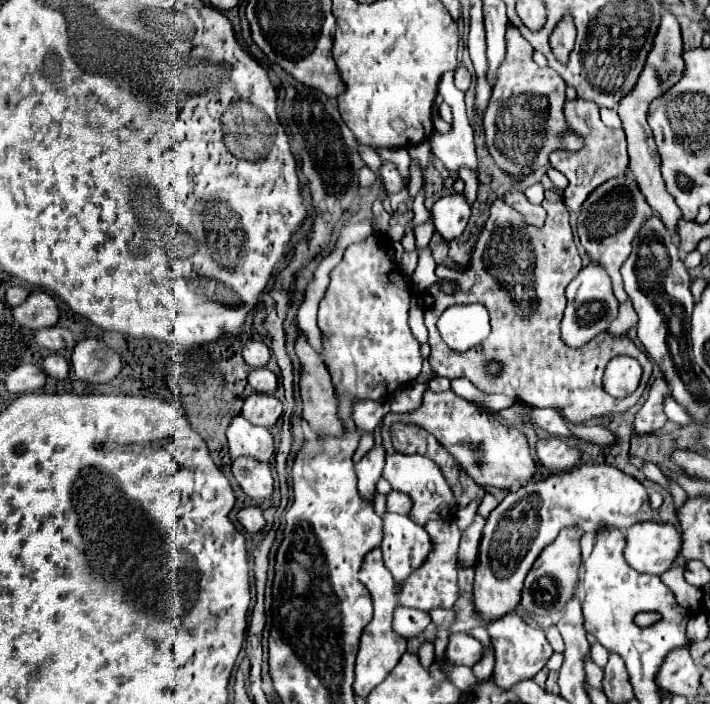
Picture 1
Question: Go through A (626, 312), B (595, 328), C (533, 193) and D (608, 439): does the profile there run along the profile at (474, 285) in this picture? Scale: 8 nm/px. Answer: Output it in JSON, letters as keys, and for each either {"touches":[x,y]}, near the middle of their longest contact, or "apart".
{"A":{"touches":[615,333]},"B":{"touches":[563,314]},"C":{"touches":[544,196]},"D":{"touches":[568,419]}}

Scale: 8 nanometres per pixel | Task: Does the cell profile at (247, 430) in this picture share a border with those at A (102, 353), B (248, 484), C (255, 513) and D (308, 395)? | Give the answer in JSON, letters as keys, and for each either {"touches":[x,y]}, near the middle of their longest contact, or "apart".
{"A":"apart","B":{"touches":[247,455]},"C":"apart","D":"apart"}

